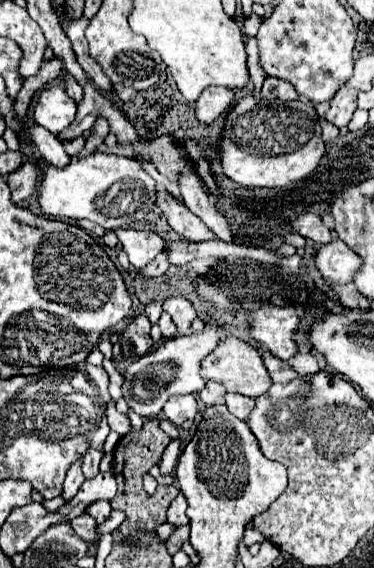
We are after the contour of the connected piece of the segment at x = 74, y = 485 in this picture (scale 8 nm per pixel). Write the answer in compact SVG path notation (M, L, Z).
M79 457L75 463L71 463L71 469L67 471L67 477L65 477L65 483L63 483L63 497L65 497L65 501L73 499L73 495L79 491L81 483L85 481L85 477L81 473L81 461L83 459Z

